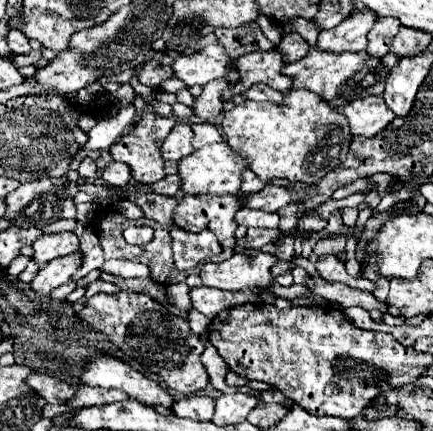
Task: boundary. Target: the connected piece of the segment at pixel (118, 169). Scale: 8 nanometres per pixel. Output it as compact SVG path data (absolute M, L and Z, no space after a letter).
M110 161L110 163L102 169L102 179L104 179L108 185L120 187L120 185L128 183L132 177L130 177L130 173L128 173L126 165L116 163L116 161Z

